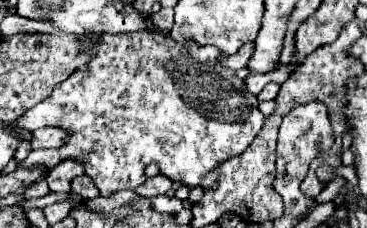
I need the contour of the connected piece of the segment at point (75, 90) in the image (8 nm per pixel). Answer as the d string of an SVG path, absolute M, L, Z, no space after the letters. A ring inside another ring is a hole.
M137 32L137 34L101 34L101 42L89 50L89 70L79 70L65 82L57 84L53 94L27 110L17 126L27 130L55 126L63 128L69 138L55 150L33 150L21 166L31 168L45 164L49 168L71 158L85 166L85 174L99 188L101 196L115 190L133 190L147 177L145 166L155 162L165 176L173 182L181 180L185 186L195 188L201 176L211 172L217 164L231 156L241 154L251 140L259 134L265 116L257 108L257 96L243 88L243 80L231 68L221 66L221 50L215 46L197 46L195 42L179 44L171 36Z

